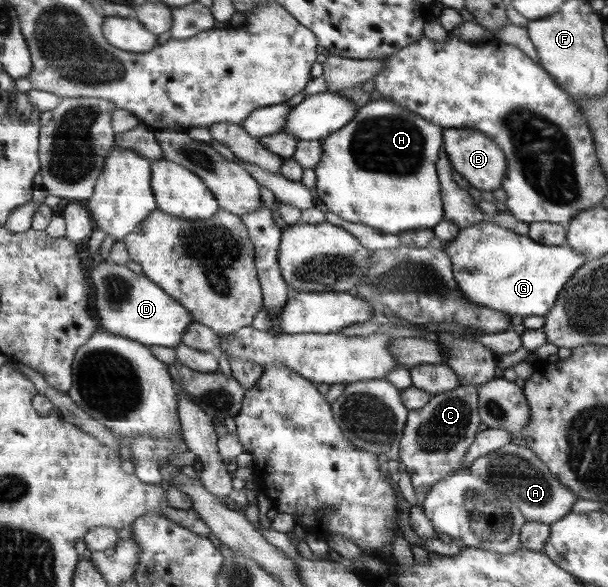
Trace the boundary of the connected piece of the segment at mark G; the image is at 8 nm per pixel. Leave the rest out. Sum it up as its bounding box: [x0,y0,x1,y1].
[440,219,586,317]

